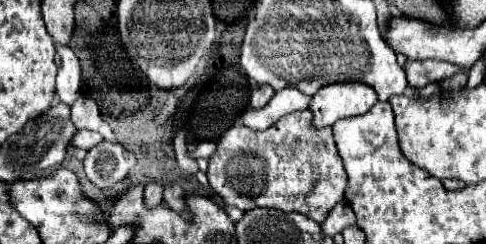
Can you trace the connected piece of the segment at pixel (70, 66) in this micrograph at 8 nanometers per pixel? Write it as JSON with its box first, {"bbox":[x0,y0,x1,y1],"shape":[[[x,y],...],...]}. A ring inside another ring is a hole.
{"bbox":[55,44,81,104],"shape":[[[55,44],[55,48],[57,48],[57,54],[61,56],[61,66],[59,66],[59,74],[57,74],[57,94],[59,94],[61,102],[73,104],[79,98],[81,64],[69,46]]]}

